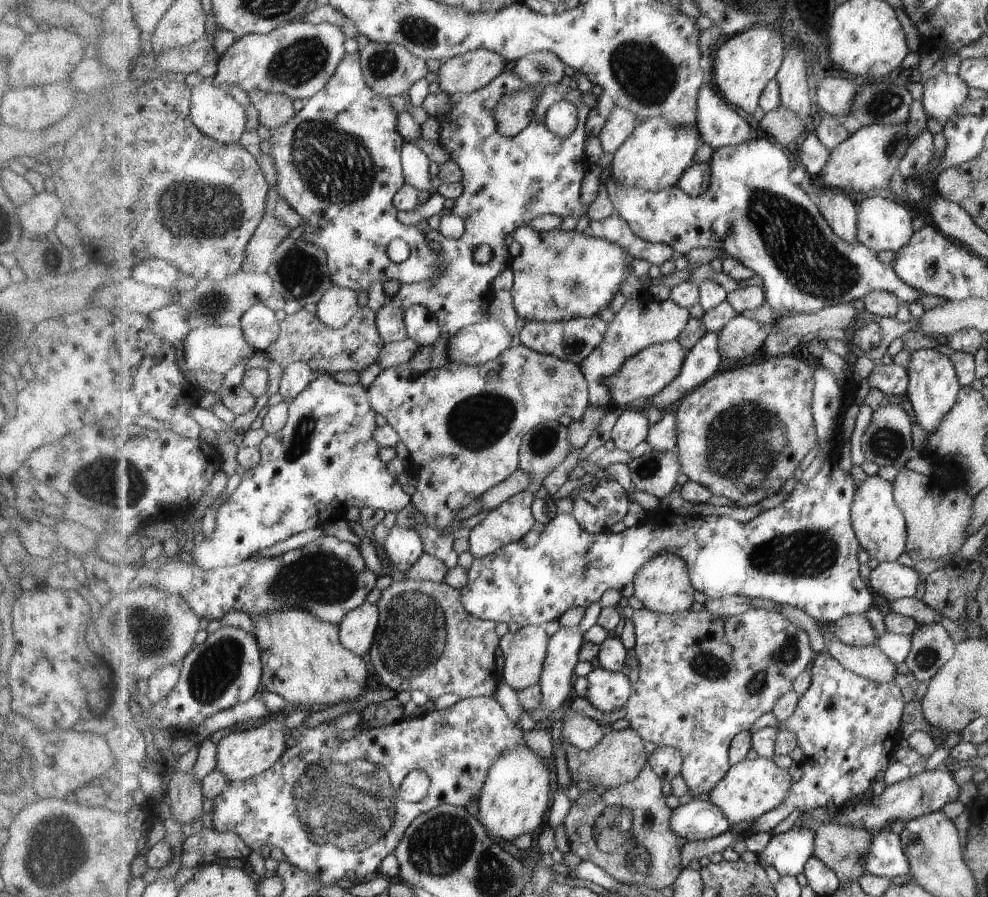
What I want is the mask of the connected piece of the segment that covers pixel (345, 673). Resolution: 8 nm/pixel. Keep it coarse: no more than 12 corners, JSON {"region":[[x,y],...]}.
{"region":[[293,608],[253,620],[262,684],[292,708],[365,694],[339,625]]}

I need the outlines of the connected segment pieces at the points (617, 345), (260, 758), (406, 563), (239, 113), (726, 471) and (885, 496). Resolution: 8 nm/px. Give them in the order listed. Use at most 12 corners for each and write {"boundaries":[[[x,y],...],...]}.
{"boundaries":[[[670,298],[627,300],[580,365],[590,404],[612,407],[609,378],[691,320]],[[286,714],[218,742],[232,784],[270,769],[288,749]],[[395,525],[384,544],[404,575],[423,556],[415,530]],[[214,83],[192,88],[190,117],[203,134],[241,140],[246,107]],[[799,354],[719,371],[676,405],[689,480],[733,508],[820,444]],[[870,476],[852,505],[860,545],[879,563],[906,552],[894,483]]]}

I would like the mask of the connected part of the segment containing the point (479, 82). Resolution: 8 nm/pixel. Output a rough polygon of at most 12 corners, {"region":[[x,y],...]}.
{"region":[[472,50],[441,63],[447,94],[471,94],[493,82],[506,58]]}

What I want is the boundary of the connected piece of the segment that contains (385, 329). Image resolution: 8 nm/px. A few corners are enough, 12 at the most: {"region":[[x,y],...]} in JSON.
{"region":[[386,300],[376,312],[385,344],[408,337],[404,308]]}

